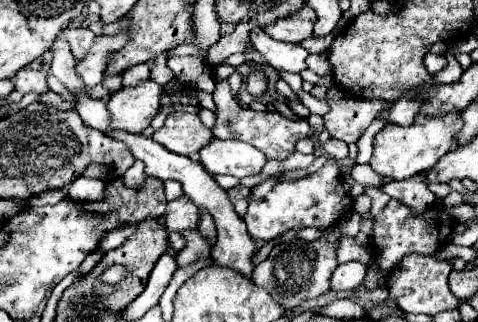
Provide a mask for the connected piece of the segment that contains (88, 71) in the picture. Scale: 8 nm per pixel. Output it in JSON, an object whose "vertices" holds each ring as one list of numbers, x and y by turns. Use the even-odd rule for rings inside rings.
{"vertices":[[132,31,118,33,112,37,96,37,96,43,92,45,90,53,76,63,76,71,82,77,86,87,94,87,102,83,102,71,108,67,108,61,120,47,124,47,132,39]]}

